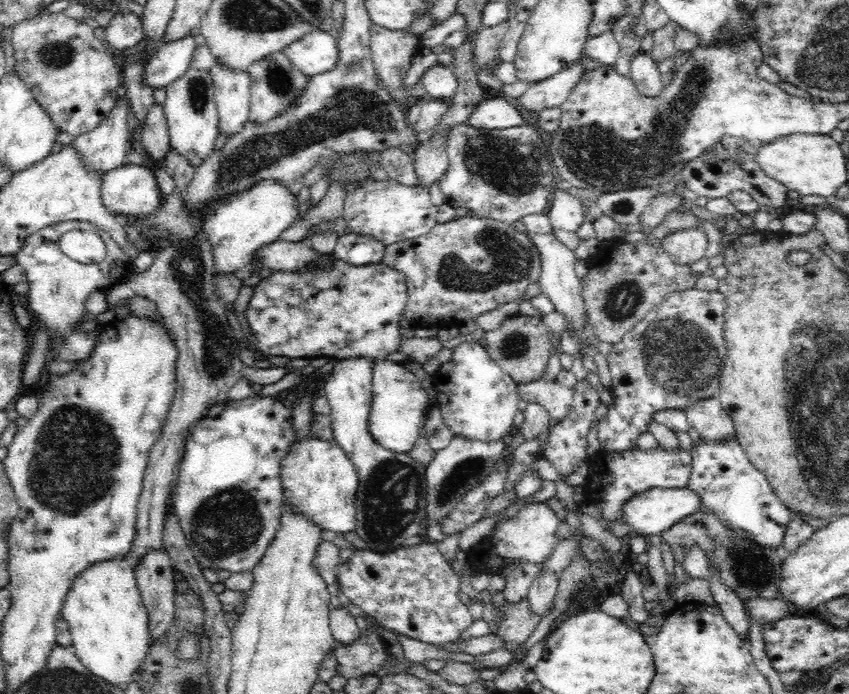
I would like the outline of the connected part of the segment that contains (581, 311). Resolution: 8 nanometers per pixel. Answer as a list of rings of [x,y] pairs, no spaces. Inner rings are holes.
[[[532,234],[530,239],[532,239],[532,243],[536,245],[536,250],[540,253],[541,274],[539,284],[541,293],[550,298],[556,312],[564,315],[568,332],[582,335],[578,352],[583,358],[587,358],[592,344],[583,336],[583,330],[584,322],[589,320],[589,315],[587,314],[588,307],[586,307],[583,299],[583,284],[578,279],[576,268],[574,267],[574,262],[576,262],[574,251],[567,248],[553,234]]]

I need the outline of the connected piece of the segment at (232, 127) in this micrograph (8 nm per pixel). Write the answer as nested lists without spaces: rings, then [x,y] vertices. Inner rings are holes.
[[[217,62],[209,71],[214,81],[219,132],[238,134],[248,122],[251,78],[246,70],[228,70]]]

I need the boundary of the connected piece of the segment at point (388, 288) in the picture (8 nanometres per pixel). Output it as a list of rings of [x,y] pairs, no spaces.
[[[335,257],[332,260],[324,258],[324,264],[322,266],[308,266],[306,270],[299,272],[284,273],[284,270],[272,273],[269,278],[261,280],[259,284],[254,287],[254,294],[248,305],[246,306],[246,318],[250,326],[250,332],[253,344],[258,348],[258,352],[270,356],[286,356],[291,358],[297,363],[309,362],[314,357],[326,356],[330,359],[343,359],[350,357],[370,357],[383,359],[388,354],[398,351],[400,342],[405,338],[402,338],[400,334],[400,320],[404,318],[404,308],[408,300],[408,286],[405,282],[404,274],[397,272],[396,269],[384,265],[381,262],[376,264],[367,264],[364,266],[352,266],[343,260]]]

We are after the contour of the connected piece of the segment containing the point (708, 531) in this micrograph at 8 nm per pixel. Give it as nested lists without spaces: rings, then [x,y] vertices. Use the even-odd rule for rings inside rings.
[[[696,511],[681,518],[675,525],[668,527],[661,534],[670,549],[683,546],[684,552],[696,544],[704,550],[708,566],[720,567],[720,577],[724,583],[736,591],[742,599],[742,604],[752,597],[778,599],[781,575],[781,564],[788,556],[788,551],[783,546],[780,548],[762,548],[755,542],[745,537],[745,532],[740,528],[726,528],[726,525],[714,514]]]

